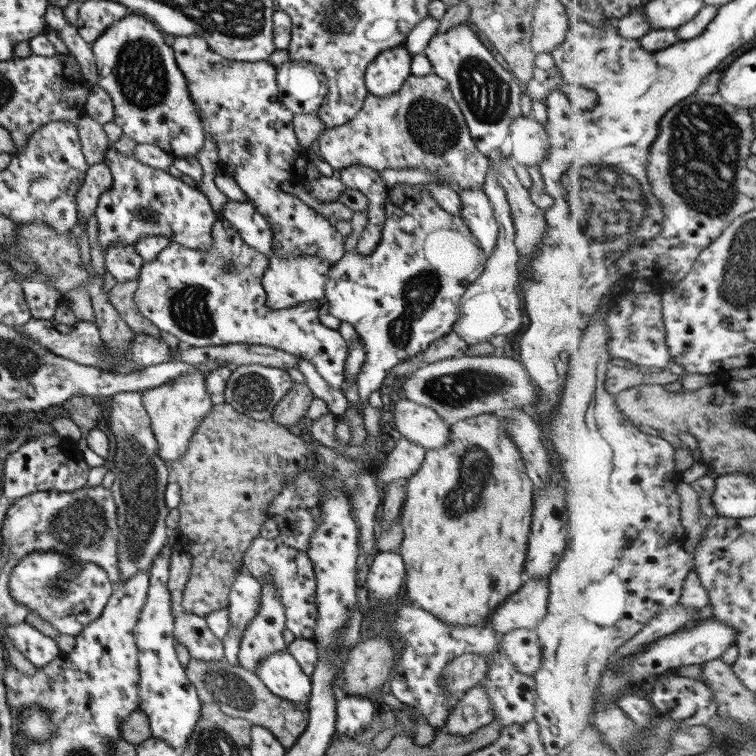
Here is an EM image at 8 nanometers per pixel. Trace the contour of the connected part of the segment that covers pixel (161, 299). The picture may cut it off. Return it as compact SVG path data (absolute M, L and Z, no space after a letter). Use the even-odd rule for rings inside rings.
M219 216L213 223L210 234L213 236L213 246L209 251L191 250L176 242L170 242L153 260L140 266L137 288L132 296L137 310L160 332L175 336L181 345L195 348L224 344L268 346L308 360L329 388L342 388L347 344L335 329L329 329L319 323L319 303L303 301L291 308L269 310L264 305L266 294L261 284L268 258L247 246L235 228Z

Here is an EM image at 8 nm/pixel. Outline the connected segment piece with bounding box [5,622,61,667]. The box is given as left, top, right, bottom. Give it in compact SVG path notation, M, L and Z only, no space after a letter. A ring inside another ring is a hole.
M25 622L5 628L5 637L34 667L45 666L61 653L55 641Z

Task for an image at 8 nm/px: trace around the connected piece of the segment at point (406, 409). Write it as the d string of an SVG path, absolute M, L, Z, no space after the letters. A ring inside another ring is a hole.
M399 397L397 403L391 405L391 409L393 426L401 437L427 451L447 444L448 425L432 408Z

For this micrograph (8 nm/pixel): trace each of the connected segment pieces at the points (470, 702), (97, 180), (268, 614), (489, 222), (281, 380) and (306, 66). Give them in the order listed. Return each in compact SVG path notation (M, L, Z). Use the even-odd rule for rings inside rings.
M478 684L455 702L442 728L448 734L461 736L475 732L494 718L490 704L485 688Z
M104 162L88 165L74 194L77 219L83 219L87 223L96 210L99 195L110 187L111 181L109 169Z
M259 581L259 594L261 597L257 615L247 623L237 653L236 664L251 674L256 672L258 662L268 654L286 650L281 637L285 628L285 615L279 593L271 581Z
M469 187L457 191L461 202L459 218L473 233L484 258L495 246L498 226L491 212L491 204L482 187Z
M261 365L234 366L226 380L222 394L224 402L230 404L231 408L237 412L253 420L269 420L274 406L283 398L292 384L293 380L283 369Z
M288 59L276 67L275 84L281 105L292 115L315 115L327 95L319 65Z

